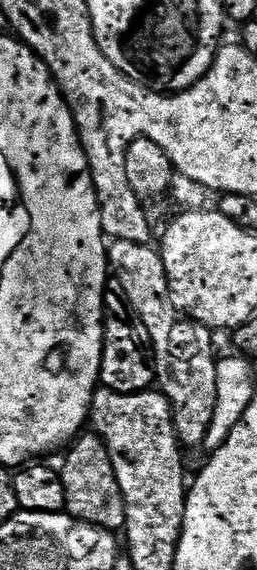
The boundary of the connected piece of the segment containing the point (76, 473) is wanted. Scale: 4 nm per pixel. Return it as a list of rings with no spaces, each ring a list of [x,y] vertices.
[[[92,431],[80,434],[68,446],[69,454],[65,462],[59,465],[63,479],[63,491],[67,491],[65,512],[86,521],[89,525],[98,525],[100,529],[121,531],[125,527],[125,500],[119,487],[119,479],[115,479],[115,467],[111,463],[111,455],[107,451],[105,441]]]

